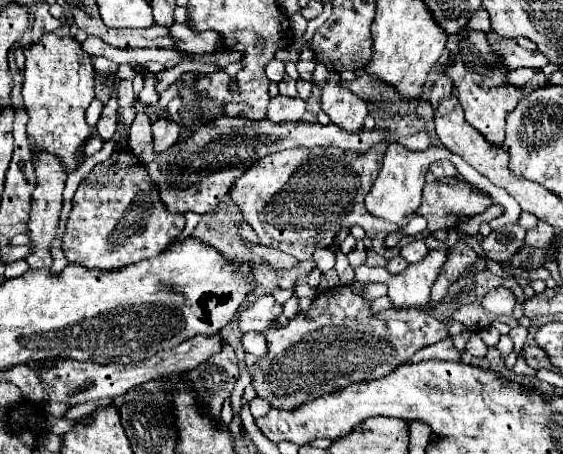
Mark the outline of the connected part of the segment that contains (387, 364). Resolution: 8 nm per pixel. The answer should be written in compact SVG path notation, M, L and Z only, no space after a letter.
M469 277L459 279L457 283L451 285L451 289L449 289L447 297L441 301L441 305L433 307L433 311L435 311L433 315L425 313L423 309L401 309L401 311L385 309L385 311L373 313L371 305L365 299L361 299L359 295L355 295L347 285L339 285L339 287L321 291L313 299L313 303L307 311L297 313L285 327L265 333L267 347L269 347L269 353L265 359L257 359L255 355L247 353L245 363L253 377L253 387L255 387L257 395L261 399L267 399L275 409L295 409L301 403L313 401L325 393L343 389L351 383L385 377L397 365L407 363L415 351L449 337L447 327L441 321L441 317L445 321L451 319L451 313L465 303L467 295L473 295L473 289L475 289L473 279L469 279Z

